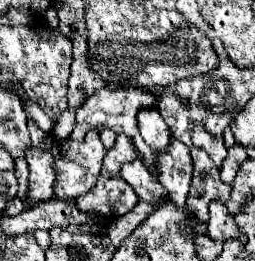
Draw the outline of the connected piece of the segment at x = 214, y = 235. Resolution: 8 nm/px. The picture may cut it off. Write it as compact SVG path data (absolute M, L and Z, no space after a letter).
M213 201L209 205L209 213L211 213L211 219L207 223L207 229L209 229L211 239L227 241L227 239L239 237L239 227L237 227L237 223L233 221L233 215L229 215L229 211L223 203Z

